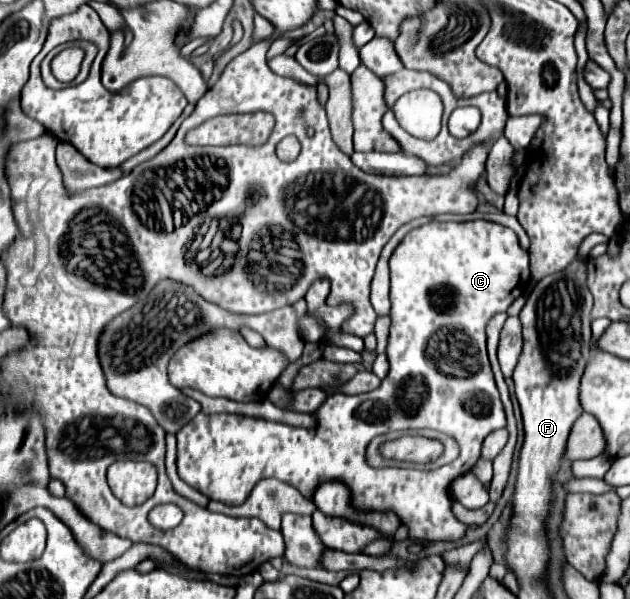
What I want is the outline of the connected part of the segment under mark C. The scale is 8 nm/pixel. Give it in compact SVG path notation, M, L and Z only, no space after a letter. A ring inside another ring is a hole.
M481 219L465 223L431 221L405 235L405 239L389 259L389 269L391 333L387 343L387 357L391 369L381 381L379 389L363 395L329 395L323 407L317 409L315 431L229 413L197 413L195 419L177 433L177 467L179 477L185 483L195 487L209 499L237 505L247 499L253 485L263 477L277 477L299 489L309 499L319 483L339 479L349 485L355 507L395 511L401 517L401 523L409 527L409 537L423 541L457 541L463 537L467 527L453 519L452 501L448 494L449 483L473 467L473 463L481 455L485 437L491 431L505 427L505 411L485 349L485 325L493 315L505 313L509 305L523 293L523 287L529 281L529 255L519 245L517 235L503 225ZM405 429L441 431L457 441L461 453L451 465L443 465L433 471L371 467L367 463L367 445L371 443L371 439L389 431Z

